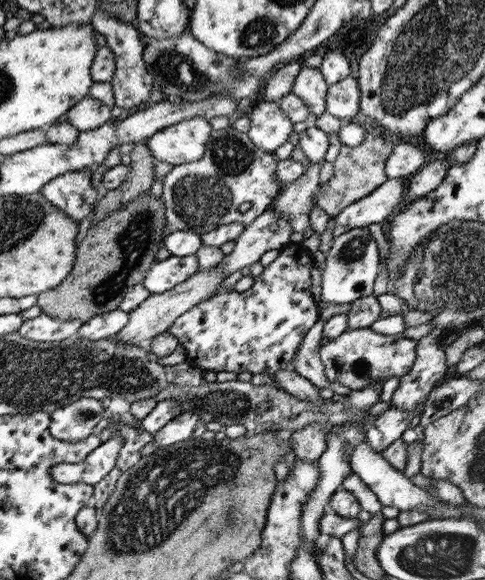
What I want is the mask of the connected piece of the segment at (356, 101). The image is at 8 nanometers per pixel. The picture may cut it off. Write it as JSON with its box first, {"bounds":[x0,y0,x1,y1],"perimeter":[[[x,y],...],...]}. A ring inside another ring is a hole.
{"bounds":[326,77,360,121],"perimeter":[[[345,77],[327,84],[326,112],[343,121],[355,117],[360,111],[360,88],[356,79]]]}

